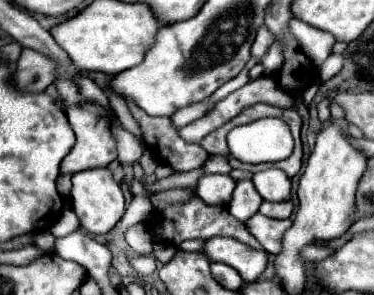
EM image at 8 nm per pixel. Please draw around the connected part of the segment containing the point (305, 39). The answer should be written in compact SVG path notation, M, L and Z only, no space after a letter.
M298 18L290 20L290 32L294 32L294 36L302 44L302 50L316 66L320 66L328 58L328 54L332 54L332 46L336 44L336 38L330 32L318 30Z

